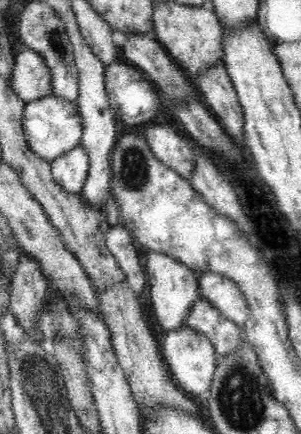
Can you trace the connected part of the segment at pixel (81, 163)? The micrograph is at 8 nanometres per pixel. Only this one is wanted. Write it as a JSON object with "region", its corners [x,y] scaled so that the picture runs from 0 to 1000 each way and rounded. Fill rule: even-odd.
{"region":[[[269,332],[166,373],[183,419],[219,445],[269,445],[299,380],[292,355]]]}

